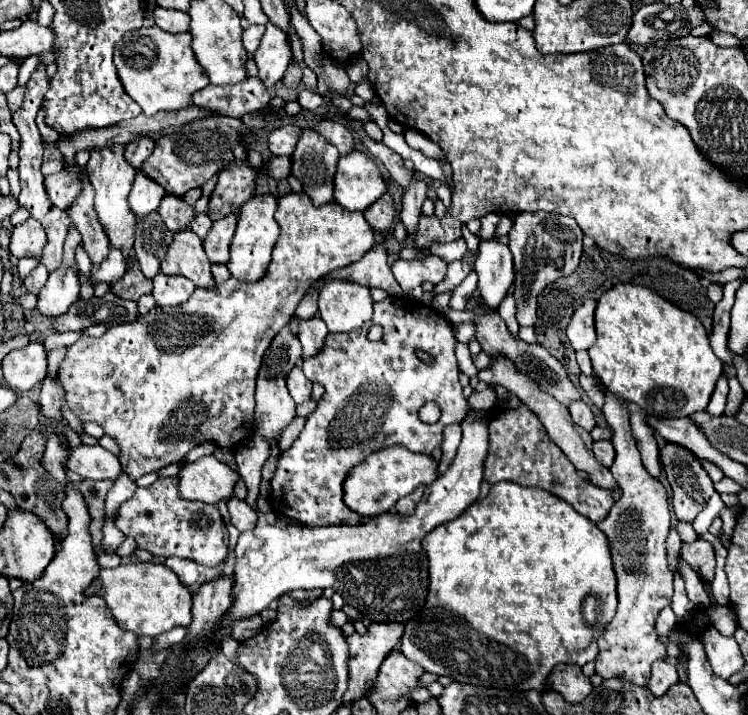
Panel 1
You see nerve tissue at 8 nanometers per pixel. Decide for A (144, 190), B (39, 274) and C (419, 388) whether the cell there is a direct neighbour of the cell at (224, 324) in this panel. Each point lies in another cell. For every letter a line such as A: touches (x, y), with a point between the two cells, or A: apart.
A: apart
B: apart
C: apart

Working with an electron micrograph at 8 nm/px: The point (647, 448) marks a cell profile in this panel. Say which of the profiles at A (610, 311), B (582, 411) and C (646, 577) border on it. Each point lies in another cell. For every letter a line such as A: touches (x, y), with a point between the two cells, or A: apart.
A: touches (638, 406)
B: apart
C: touches (636, 445)

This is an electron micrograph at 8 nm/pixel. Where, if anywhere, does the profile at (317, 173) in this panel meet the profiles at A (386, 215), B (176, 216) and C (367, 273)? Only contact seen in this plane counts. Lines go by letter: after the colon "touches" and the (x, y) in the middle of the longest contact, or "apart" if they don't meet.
A: apart
B: apart
C: apart

